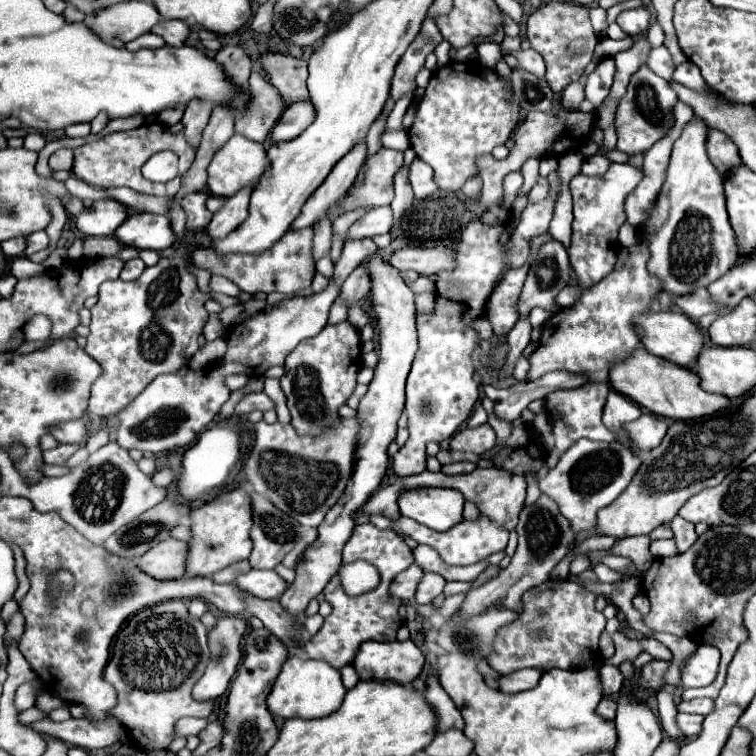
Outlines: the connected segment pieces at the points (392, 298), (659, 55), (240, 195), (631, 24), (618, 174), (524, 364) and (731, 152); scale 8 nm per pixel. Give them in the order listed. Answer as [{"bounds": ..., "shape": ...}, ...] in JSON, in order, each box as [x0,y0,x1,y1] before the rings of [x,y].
[{"bounds":[279,254,417,622],"shape":[[[371,254],[369,258],[373,258],[371,298],[373,298],[373,312],[375,312],[377,326],[379,326],[379,364],[375,366],[375,378],[369,384],[369,390],[357,408],[359,434],[357,434],[357,446],[355,446],[357,460],[353,466],[353,478],[347,482],[343,496],[337,500],[337,504],[327,512],[325,520],[321,522],[317,540],[303,552],[301,560],[297,562],[295,582],[279,598],[279,604],[285,608],[285,612],[297,618],[299,622],[305,620],[305,608],[309,600],[321,594],[327,582],[337,574],[337,568],[341,566],[341,550],[347,544],[355,528],[355,514],[365,506],[365,502],[379,488],[381,478],[385,476],[387,462],[389,462],[387,446],[395,440],[397,420],[405,404],[405,380],[407,380],[411,362],[417,352],[415,294],[403,282],[401,272],[397,268],[383,262],[383,258],[377,258],[377,254]]]},{"bounds":[647,48,675,80],"shape":[[[653,48],[651,54],[649,54],[649,60],[647,60],[647,66],[655,74],[659,74],[661,78],[665,78],[665,80],[671,80],[671,74],[675,70],[673,60],[671,60],[671,54],[665,48]]]},{"bounds":[207,188,251,238],"shape":[[[243,188],[237,194],[225,198],[223,208],[213,214],[213,220],[207,226],[207,232],[211,238],[225,238],[225,234],[235,230],[247,218],[249,194],[251,194],[251,188]]]},{"bounds":[617,8,651,38],"shape":[[[637,8],[637,10],[625,10],[617,16],[617,24],[621,26],[621,30],[625,34],[629,34],[631,38],[637,38],[637,36],[643,36],[647,34],[649,30],[649,18],[651,18],[651,12],[649,8]]]},{"bounds":[557,164,645,306],"shape":[[[611,164],[611,168],[605,172],[603,178],[589,178],[583,174],[577,174],[569,188],[573,196],[573,236],[571,236],[571,246],[569,246],[569,260],[577,276],[575,286],[565,286],[561,294],[557,296],[559,306],[573,306],[577,298],[581,296],[581,290],[591,288],[597,284],[601,278],[605,278],[615,262],[617,262],[617,232],[619,226],[627,220],[623,212],[623,202],[625,196],[645,178],[641,168],[635,168],[631,164]]]},{"bounds":[512,356,529,382],"shape":[[[522,356],[515,364],[512,376],[519,382],[526,382],[528,371],[529,361],[527,358]]]},{"bounds":[707,130,741,176],"shape":[[[709,130],[707,134],[707,154],[709,160],[713,162],[713,166],[727,176],[735,166],[741,164],[741,158],[737,154],[737,146],[733,146],[731,138],[727,134],[723,134],[721,130]]]}]

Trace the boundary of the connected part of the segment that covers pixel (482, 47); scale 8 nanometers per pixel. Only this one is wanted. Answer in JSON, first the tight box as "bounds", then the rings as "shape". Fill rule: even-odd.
{"bounds":[477,42,502,69],"shape":[[[481,42],[477,46],[477,54],[479,54],[479,62],[489,69],[495,69],[496,64],[502,58],[500,46],[495,42]]]}

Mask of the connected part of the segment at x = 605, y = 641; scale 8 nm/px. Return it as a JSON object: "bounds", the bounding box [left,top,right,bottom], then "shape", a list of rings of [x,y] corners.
{"bounds":[599,632,615,658],"shape":[[[607,632],[601,634],[601,638],[599,638],[599,652],[601,652],[605,658],[611,658],[611,656],[613,656],[615,644],[613,644],[611,634],[607,634]]]}

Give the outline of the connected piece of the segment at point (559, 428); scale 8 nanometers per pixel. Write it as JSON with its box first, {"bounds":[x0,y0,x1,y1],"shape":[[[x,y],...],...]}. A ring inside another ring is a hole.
{"bounds":[545,382,615,454],"shape":[[[587,382],[579,388],[555,390],[555,392],[545,396],[545,408],[547,408],[549,422],[553,426],[557,452],[563,454],[579,438],[589,438],[589,440],[595,440],[595,442],[613,442],[615,440],[613,434],[601,422],[601,414],[603,414],[607,394],[609,394],[609,384],[607,382]]]}

